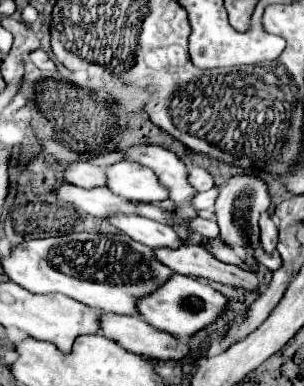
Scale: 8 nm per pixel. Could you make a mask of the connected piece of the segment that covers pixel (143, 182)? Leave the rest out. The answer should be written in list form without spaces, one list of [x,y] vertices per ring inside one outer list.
[[[117,162],[107,170],[109,188],[123,198],[137,198],[143,202],[163,202],[169,190],[159,182],[157,174],[139,162]]]

